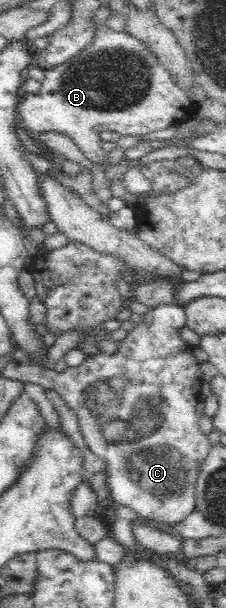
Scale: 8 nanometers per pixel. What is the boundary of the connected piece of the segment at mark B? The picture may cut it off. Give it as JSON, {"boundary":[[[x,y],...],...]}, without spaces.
{"boundary":[[[102,22],[96,25],[92,43],[80,51],[76,57],[56,67],[45,67],[40,91],[26,92],[24,101],[19,103],[17,108],[20,119],[24,123],[23,127],[32,136],[47,131],[66,134],[78,145],[88,160],[102,165],[108,159],[108,152],[99,146],[100,132],[116,131],[120,136],[141,136],[159,129],[166,129],[171,125],[178,126],[181,122],[196,118],[200,102],[207,98],[207,93],[197,83],[192,85],[190,91],[184,91],[177,83],[174,83],[168,70],[159,64],[157,57],[144,47],[139,39],[127,31],[118,33]]]}

